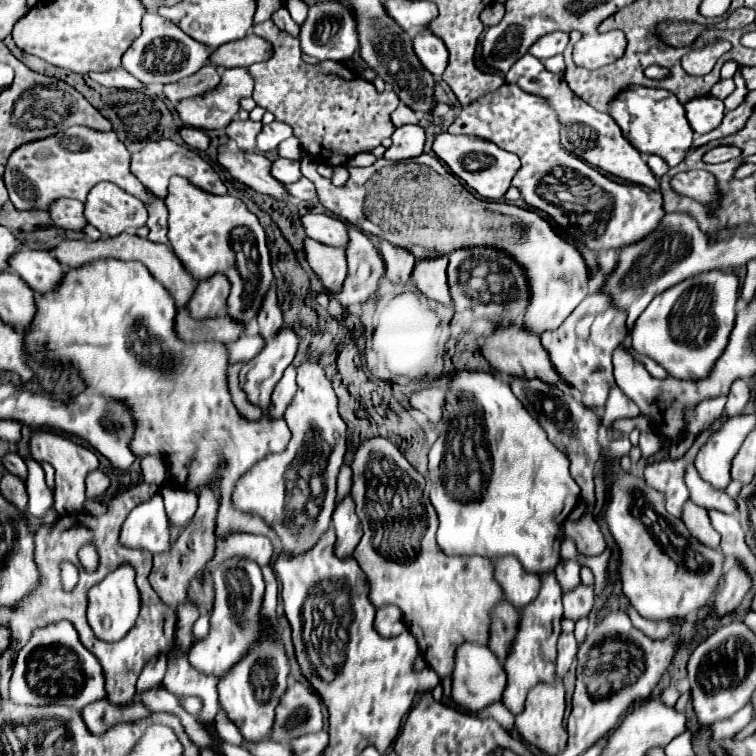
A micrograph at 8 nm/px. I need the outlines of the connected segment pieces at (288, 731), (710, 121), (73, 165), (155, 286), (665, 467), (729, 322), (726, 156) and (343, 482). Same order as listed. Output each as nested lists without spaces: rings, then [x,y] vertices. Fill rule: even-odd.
[[[295,683],[285,691],[277,707],[271,739],[289,745],[297,737],[321,731],[323,725],[323,705],[319,695],[313,691],[313,687]]]
[[[713,95],[691,99],[685,105],[685,111],[687,111],[687,119],[689,119],[691,129],[699,135],[713,131],[721,123],[721,119],[725,117],[723,101],[715,99]]]
[[[69,127],[67,139],[59,139],[55,135],[15,149],[15,153],[9,157],[3,181],[9,191],[11,203],[19,211],[27,211],[27,209],[49,211],[49,205],[61,197],[71,197],[85,203],[87,193],[91,191],[91,187],[95,187],[95,183],[113,181],[117,187],[121,187],[123,191],[145,203],[149,211],[149,223],[147,223],[147,227],[151,229],[149,239],[157,243],[167,243],[165,203],[157,195],[151,195],[151,191],[147,191],[139,183],[139,179],[129,171],[129,163],[131,163],[131,155],[127,147],[117,139],[115,131],[103,133],[87,127]]]
[[[105,259],[105,261],[95,261],[95,263],[89,263],[85,267],[79,267],[79,269],[67,269],[67,277],[63,279],[63,283],[51,291],[51,293],[45,293],[45,295],[39,295],[39,301],[37,301],[37,315],[25,335],[25,341],[27,341],[27,357],[37,357],[39,361],[63,361],[63,363],[77,363],[79,365],[79,371],[81,371],[81,377],[87,381],[87,385],[91,387],[91,391],[111,399],[111,401],[117,401],[121,405],[127,405],[127,411],[131,411],[131,417],[135,421],[135,435],[129,443],[131,451],[135,455],[141,455],[141,453],[153,453],[153,455],[159,455],[163,457],[165,461],[165,467],[169,471],[169,481],[171,485],[177,485],[181,489],[187,489],[187,491],[193,491],[197,493],[199,487],[203,485],[209,485],[209,483],[215,483],[219,487],[219,511],[217,511],[217,527],[215,527],[215,533],[217,537],[225,537],[229,533],[253,533],[253,535],[265,535],[269,537],[275,545],[279,545],[277,541],[277,535],[271,527],[267,527],[267,523],[263,523],[263,519],[259,519],[257,515],[245,515],[245,513],[237,513],[235,509],[231,509],[231,491],[235,489],[235,483],[239,479],[239,475],[243,475],[253,463],[257,463],[259,459],[267,457],[269,453],[275,453],[275,451],[283,451],[291,439],[291,431],[285,423],[285,419],[267,419],[267,415],[263,415],[261,419],[257,421],[249,421],[245,419],[237,407],[233,405],[233,399],[231,399],[231,393],[229,393],[229,383],[227,383],[227,371],[229,371],[229,351],[227,347],[221,343],[221,341],[207,341],[207,343],[187,343],[187,341],[181,341],[177,337],[177,331],[175,331],[175,315],[177,315],[177,307],[175,307],[175,301],[171,299],[171,293],[159,285],[157,279],[153,279],[153,275],[147,271],[147,267],[143,267],[141,263],[123,263],[123,261],[117,261],[117,259]]]
[[[723,413],[707,431],[703,431],[693,447],[689,449],[689,453],[685,453],[681,459],[663,459],[663,461],[655,461],[651,465],[645,467],[645,481],[647,485],[651,485],[653,489],[661,491],[665,495],[667,501],[667,511],[675,517],[681,517],[681,509],[685,505],[685,501],[689,499],[689,489],[685,485],[685,469],[689,463],[693,463],[699,447],[709,439],[711,433],[719,431],[719,427],[723,427],[723,423],[729,417]]]
[[[707,271],[657,295],[631,329],[633,349],[657,361],[675,379],[703,379],[727,347],[735,325],[739,279],[731,271]]]
[[[719,145],[719,147],[709,149],[709,151],[703,155],[703,161],[705,161],[705,163],[723,163],[723,161],[735,159],[735,157],[739,157],[739,155],[741,155],[741,149],[739,149],[739,147]]]
[[[343,463],[337,479],[337,501],[341,501],[347,495],[347,491],[351,491],[351,467]]]

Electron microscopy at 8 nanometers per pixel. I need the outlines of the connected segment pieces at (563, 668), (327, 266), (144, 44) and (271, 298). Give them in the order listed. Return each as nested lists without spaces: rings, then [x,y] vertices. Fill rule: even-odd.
[[[562,633],[557,643],[557,677],[563,679],[577,655],[577,642],[573,633]]]
[[[305,239],[305,255],[311,269],[323,281],[325,289],[331,293],[341,291],[347,277],[347,257],[343,247],[323,245],[313,239]]]
[[[145,13],[141,27],[143,27],[143,33],[123,53],[121,65],[135,79],[139,79],[143,83],[143,87],[175,83],[183,77],[189,77],[189,75],[197,73],[209,61],[209,57],[213,53],[207,45],[191,39],[175,23],[159,17],[157,13]]]
[[[275,283],[269,287],[269,291],[267,291],[265,299],[263,299],[263,307],[259,309],[257,321],[259,321],[261,335],[265,339],[271,339],[279,331],[279,325],[283,325],[283,315],[281,315],[281,307],[279,307]]]

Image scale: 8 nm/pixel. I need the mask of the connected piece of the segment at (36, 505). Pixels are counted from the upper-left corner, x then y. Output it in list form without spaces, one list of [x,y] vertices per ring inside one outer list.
[[[31,457],[25,459],[29,465],[27,477],[27,493],[29,493],[29,513],[35,517],[43,517],[47,509],[53,505],[53,491],[45,485],[45,473],[38,462]]]

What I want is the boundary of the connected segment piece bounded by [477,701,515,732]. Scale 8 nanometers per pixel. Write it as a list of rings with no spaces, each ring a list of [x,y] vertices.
[[[502,701],[492,703],[485,709],[479,711],[477,716],[480,719],[491,717],[509,732],[514,728],[515,716],[503,705]]]

